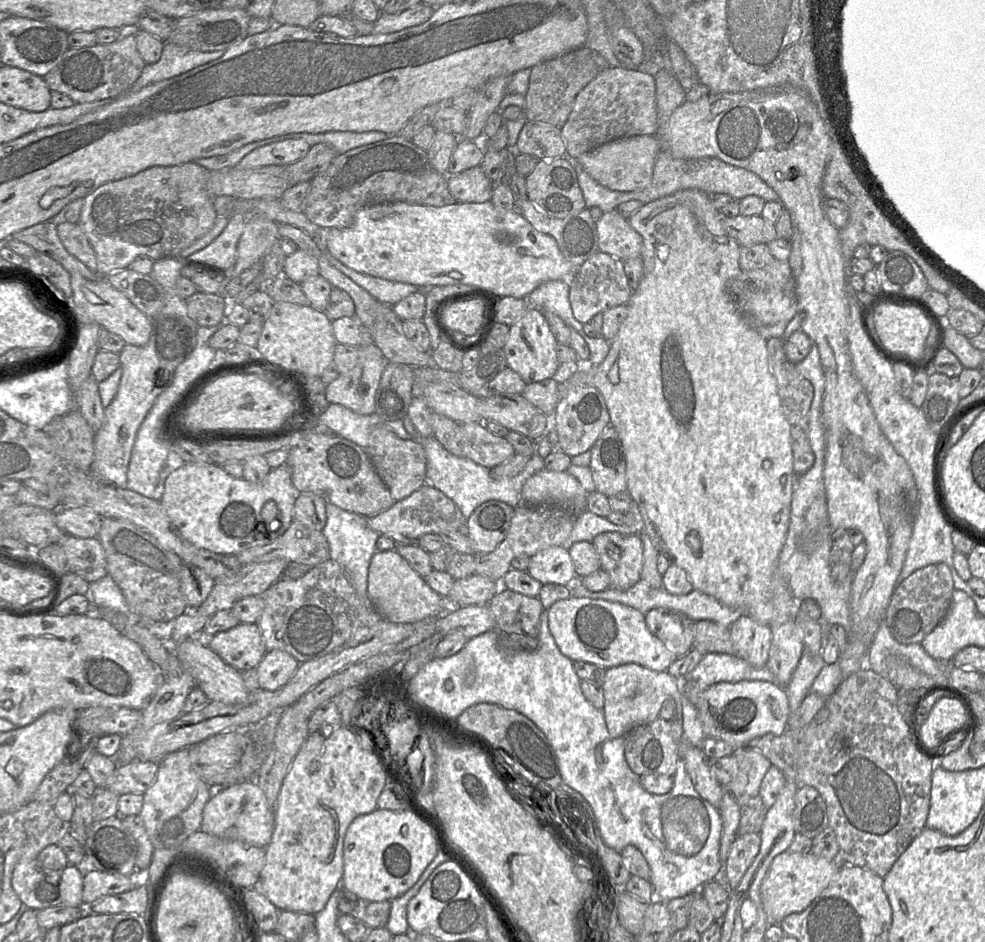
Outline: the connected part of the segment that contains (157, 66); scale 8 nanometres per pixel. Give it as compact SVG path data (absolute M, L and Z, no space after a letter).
M164 42L161 58L154 64L146 64L129 91L139 91L150 84L179 76L222 57L224 52L225 50L203 52Z

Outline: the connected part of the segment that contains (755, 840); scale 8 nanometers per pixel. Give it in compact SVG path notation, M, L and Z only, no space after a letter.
M760 833L744 834L732 844L724 868L724 882L730 891L738 887L744 874L759 853L760 846Z

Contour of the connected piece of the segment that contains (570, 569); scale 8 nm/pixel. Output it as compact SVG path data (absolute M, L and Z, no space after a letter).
M553 546L533 555L528 573L542 585L571 586L578 578L569 551L562 546Z

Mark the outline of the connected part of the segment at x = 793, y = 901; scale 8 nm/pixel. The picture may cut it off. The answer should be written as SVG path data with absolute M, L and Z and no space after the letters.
M784 851L772 861L762 881L760 896L769 925L779 924L786 916L804 911L830 884L841 863L811 853Z

